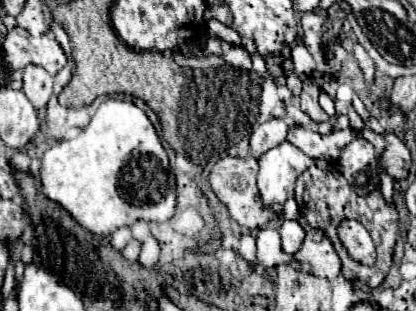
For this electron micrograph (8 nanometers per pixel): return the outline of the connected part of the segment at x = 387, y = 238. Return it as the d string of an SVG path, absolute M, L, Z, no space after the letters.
M375 191L375 193L367 195L367 197L363 197L363 227L371 233L371 239L375 241L375 247L377 247L377 261L375 261L373 267L365 267L365 265L353 261L351 257L343 257L341 239L339 239L339 237L329 237L329 239L331 239L331 243L335 245L335 249L337 249L337 253L339 253L339 257L341 257L341 263L343 263L341 271L343 271L343 275L345 275L347 279L357 279L357 281L365 283L367 287L375 289L375 287L379 287L379 285L383 283L385 275L389 273L391 257L393 257L393 247L395 247L399 238L399 215L397 215L397 209L395 209L393 205L385 203L385 199L381 197L379 191Z

